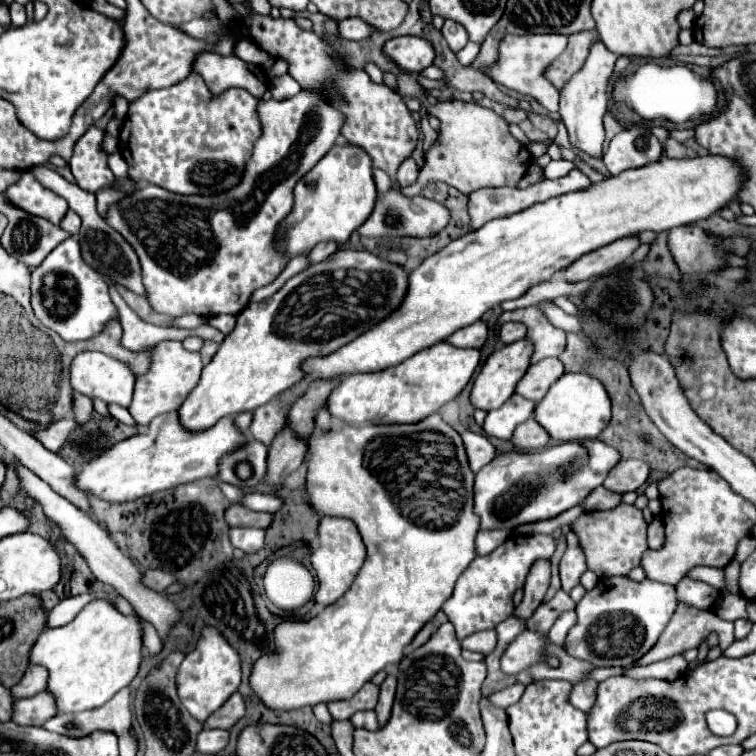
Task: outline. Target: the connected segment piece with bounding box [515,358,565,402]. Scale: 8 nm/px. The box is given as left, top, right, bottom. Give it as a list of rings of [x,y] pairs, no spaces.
[[[545,358],[527,370],[527,376],[521,378],[515,392],[529,400],[539,402],[547,394],[549,386],[555,380],[559,380],[563,374],[565,374],[565,368],[559,358]]]

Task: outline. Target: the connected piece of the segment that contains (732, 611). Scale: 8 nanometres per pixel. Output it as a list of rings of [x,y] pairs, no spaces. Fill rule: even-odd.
[[[723,594],[721,602],[719,602],[719,608],[715,612],[723,620],[735,622],[735,620],[743,618],[743,620],[749,620],[751,622],[751,618],[747,614],[747,600],[741,594]]]

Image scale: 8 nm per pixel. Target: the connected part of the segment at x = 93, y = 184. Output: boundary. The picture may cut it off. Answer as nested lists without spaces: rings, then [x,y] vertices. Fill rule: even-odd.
[[[97,126],[89,128],[73,148],[73,156],[69,160],[71,172],[75,176],[75,182],[79,188],[87,192],[97,192],[99,188],[113,182],[113,172],[107,166],[107,154],[101,152],[101,140],[103,130]]]

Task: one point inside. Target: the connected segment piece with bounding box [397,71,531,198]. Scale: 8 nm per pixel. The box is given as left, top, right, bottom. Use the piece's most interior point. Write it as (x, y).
(475, 149)

